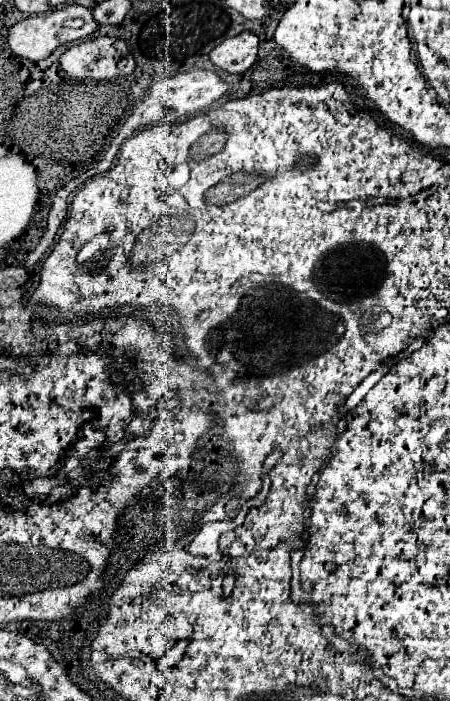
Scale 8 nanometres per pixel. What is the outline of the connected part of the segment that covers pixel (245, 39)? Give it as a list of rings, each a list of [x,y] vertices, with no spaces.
[[[241,32],[221,42],[217,48],[213,48],[209,56],[219,70],[231,74],[243,74],[255,64],[257,52],[259,52],[259,38],[253,32]]]

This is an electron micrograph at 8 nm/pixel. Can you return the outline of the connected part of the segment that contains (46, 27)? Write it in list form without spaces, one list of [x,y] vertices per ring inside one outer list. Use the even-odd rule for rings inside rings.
[[[73,4],[73,6],[67,6],[67,8],[55,10],[51,14],[45,12],[45,14],[39,14],[39,16],[29,16],[29,18],[13,24],[9,28],[7,42],[9,42],[9,48],[13,50],[13,54],[37,62],[41,58],[47,58],[55,48],[59,48],[65,42],[77,42],[77,40],[83,40],[85,36],[91,36],[97,28],[99,26],[93,20],[91,10],[85,8],[85,6]]]

